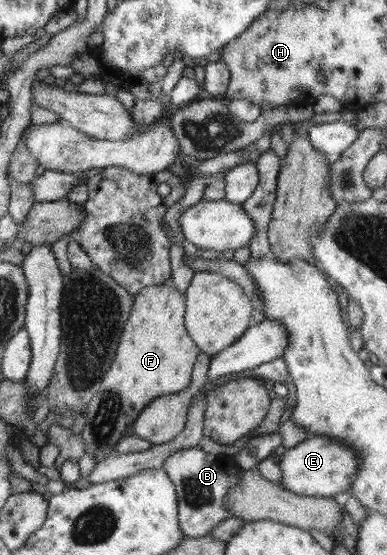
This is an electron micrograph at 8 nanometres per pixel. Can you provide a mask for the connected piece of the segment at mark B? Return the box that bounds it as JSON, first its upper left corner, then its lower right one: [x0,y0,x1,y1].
[162,446,244,538]

